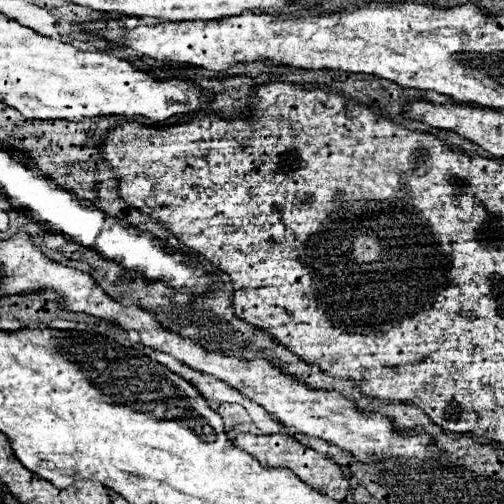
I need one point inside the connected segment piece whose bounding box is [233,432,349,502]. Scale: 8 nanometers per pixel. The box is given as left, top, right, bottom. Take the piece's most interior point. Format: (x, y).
(318, 471)

